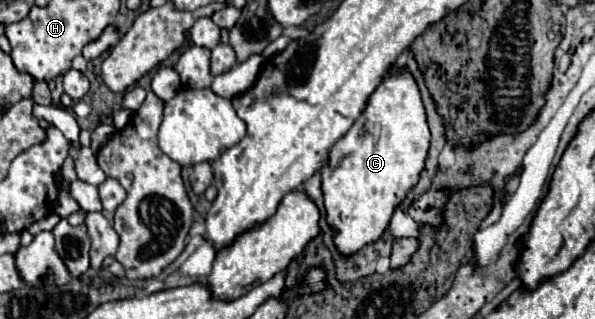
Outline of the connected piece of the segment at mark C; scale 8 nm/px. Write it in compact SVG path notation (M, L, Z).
M391 66L355 124L331 146L327 164L321 168L327 222L337 230L335 244L341 254L355 254L385 232L395 206L419 180L429 138L427 116L415 78L409 70Z

